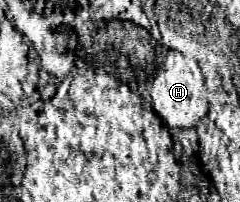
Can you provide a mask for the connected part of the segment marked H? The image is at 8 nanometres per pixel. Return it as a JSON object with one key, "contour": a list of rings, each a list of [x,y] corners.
{"contour":[[[175,50],[167,52],[165,64],[159,68],[155,80],[149,88],[153,110],[161,116],[161,120],[167,128],[194,128],[195,124],[207,114],[207,96],[203,86],[203,74],[199,70],[199,64]]]}

